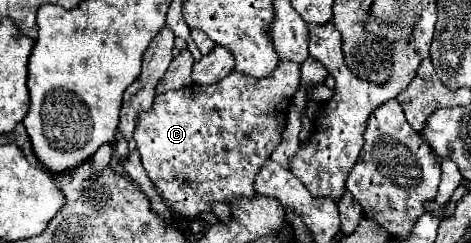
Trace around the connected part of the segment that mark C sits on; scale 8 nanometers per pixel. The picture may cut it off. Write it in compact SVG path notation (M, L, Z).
M279 62L275 72L267 78L251 78L241 72L231 72L221 82L211 86L187 86L181 90L169 90L157 94L149 112L141 112L133 140L141 154L143 168L153 180L157 192L167 206L185 220L197 220L203 212L211 212L213 204L257 196L253 192L253 180L271 152L281 144L285 128L287 106L299 86L299 64Z

